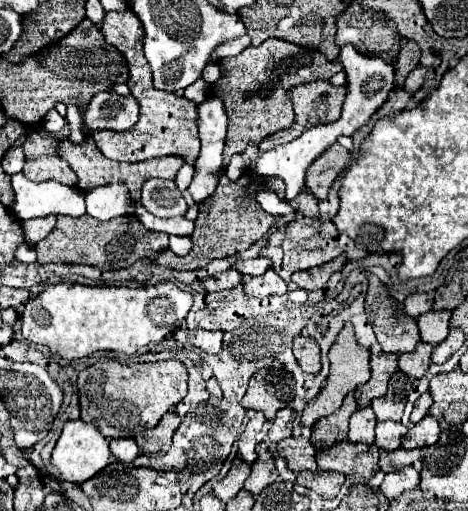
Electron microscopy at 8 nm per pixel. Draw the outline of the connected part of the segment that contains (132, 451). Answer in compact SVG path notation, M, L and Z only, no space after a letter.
M130 437L128 439L110 439L110 451L122 463L132 463L140 455L136 441Z

